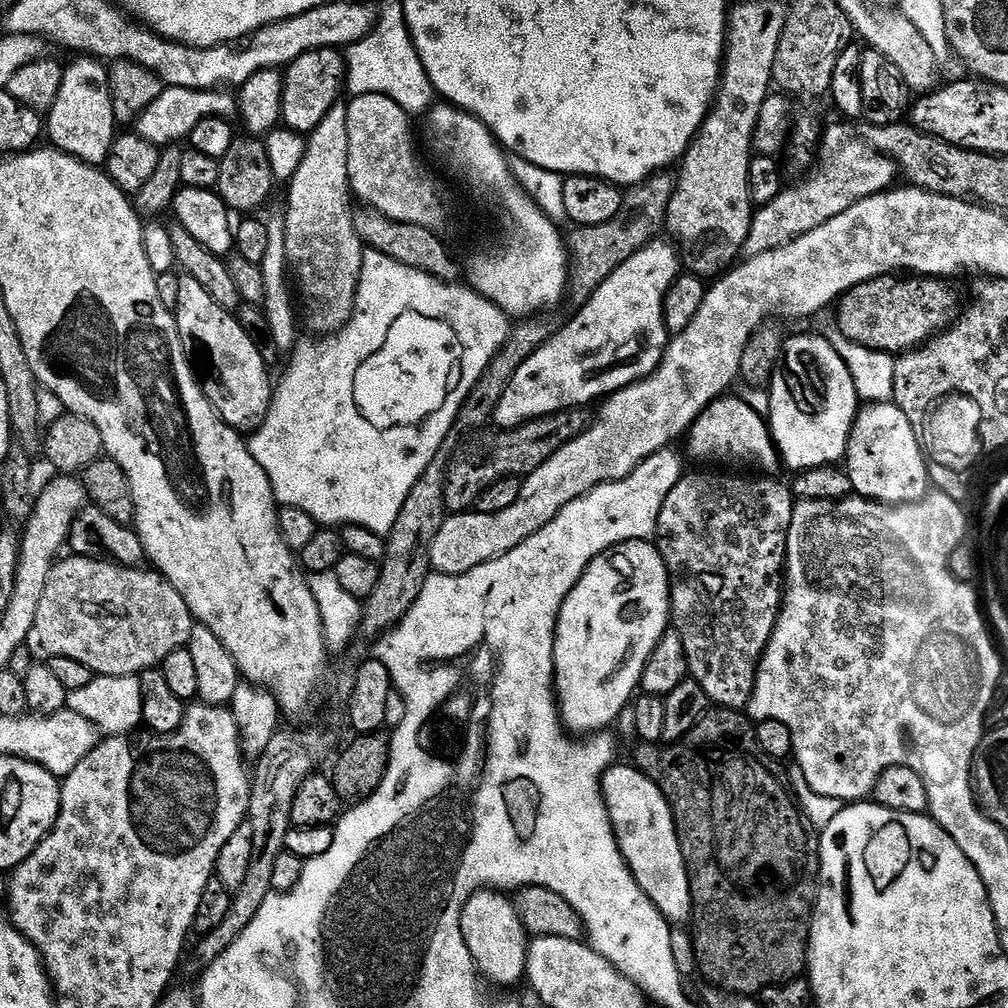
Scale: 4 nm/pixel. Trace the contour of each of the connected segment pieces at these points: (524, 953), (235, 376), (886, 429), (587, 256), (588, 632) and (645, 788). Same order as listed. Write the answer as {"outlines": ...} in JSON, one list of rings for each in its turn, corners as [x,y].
{"outlines":[[[[481,890],[464,903],[460,925],[477,969],[496,984],[516,984],[525,979],[530,937],[524,931],[515,905],[503,891]]],[[[181,275],[179,279],[180,285],[176,288],[174,315],[176,329],[181,342],[184,343],[184,351],[188,353],[188,365],[196,373],[200,387],[204,389],[206,398],[212,403],[219,416],[237,432],[251,434],[260,427],[272,406],[274,380],[268,377],[268,368],[264,365],[265,353],[246,334],[246,330],[242,330],[239,319],[229,309],[222,307],[217,302],[215,295],[206,290],[206,286],[194,282],[194,278],[186,275]]],[[[895,402],[865,403],[857,411],[846,457],[846,471],[855,495],[875,500],[877,504],[916,504],[930,491],[928,468],[929,461],[914,434],[910,418],[902,414]]],[[[671,171],[658,172],[624,192],[622,206],[610,222],[598,226],[576,226],[571,229],[572,233],[567,233],[568,286],[573,293],[591,294],[606,282],[606,278],[610,278],[610,274],[614,274],[614,270],[618,270],[618,266],[622,266],[622,262],[626,262],[626,258],[634,258],[638,250],[651,244],[665,231],[670,198],[676,193],[676,181],[677,177]]],[[[633,538],[606,550],[588,563],[588,569],[582,578],[578,578],[574,590],[570,590],[556,623],[556,702],[563,727],[569,733],[603,733],[619,718],[620,711],[629,707],[640,688],[642,670],[654,646],[658,646],[664,633],[669,631],[671,610],[672,590],[668,568],[655,543],[644,538]]],[[[613,763],[612,767],[605,772],[604,779],[600,782],[600,790],[604,796],[604,805],[608,808],[608,821],[612,823],[612,832],[616,836],[622,858],[628,869],[634,874],[640,889],[647,894],[650,902],[654,902],[654,906],[658,906],[658,910],[665,916],[669,924],[673,926],[687,925],[692,918],[692,891],[670,806],[666,802],[662,790],[649,776],[642,774],[640,769],[631,763],[628,763],[629,765],[620,763]]]]}

